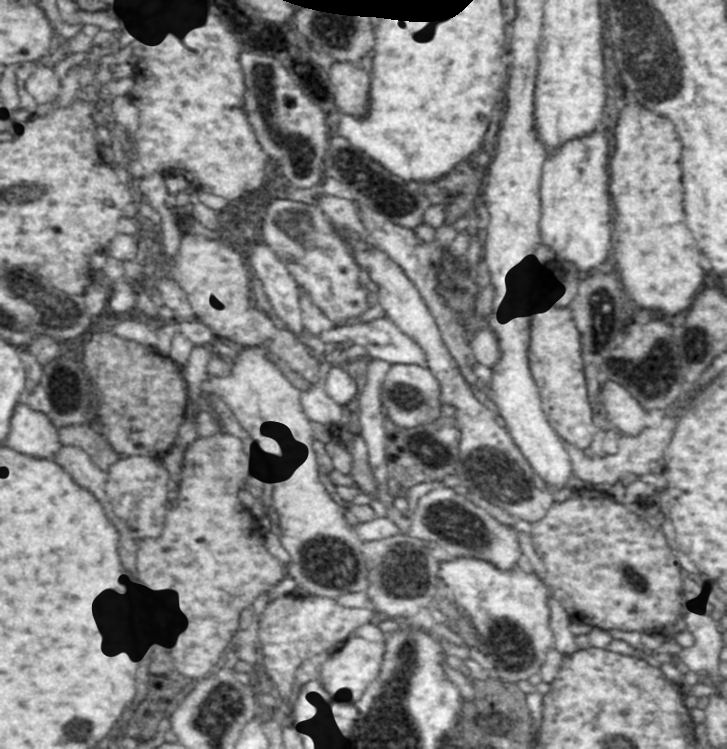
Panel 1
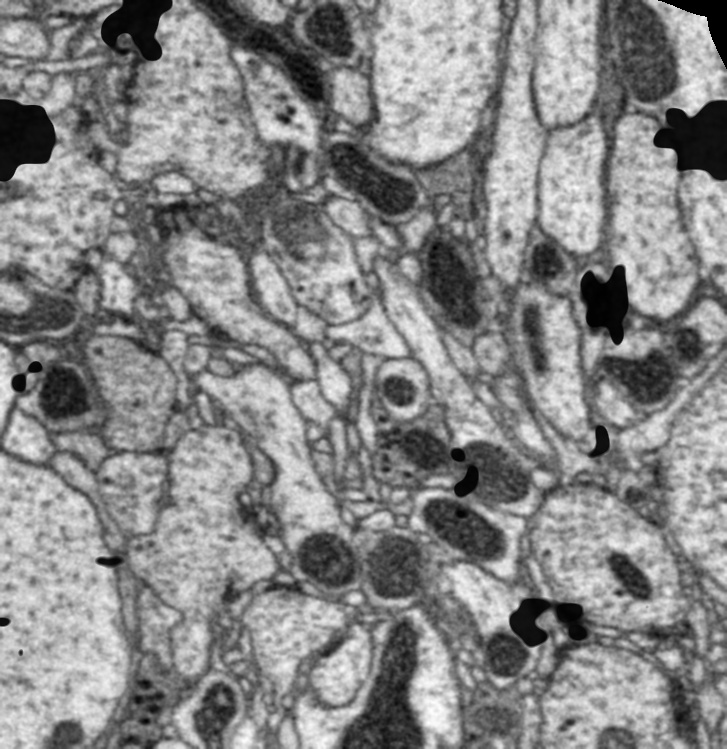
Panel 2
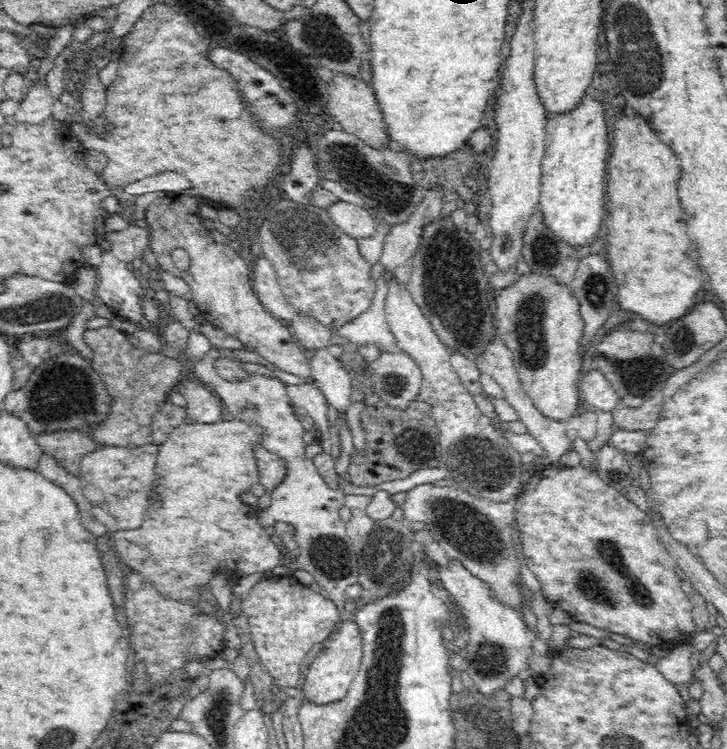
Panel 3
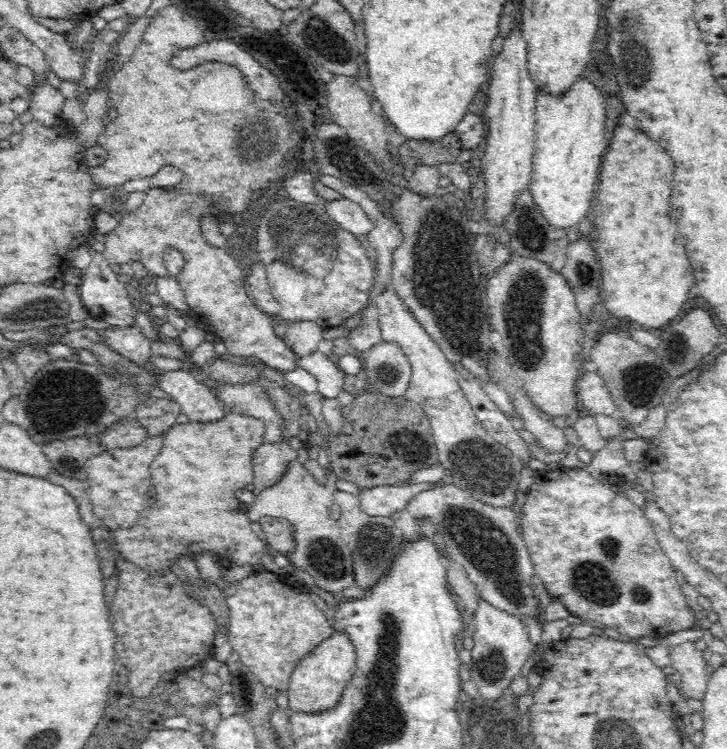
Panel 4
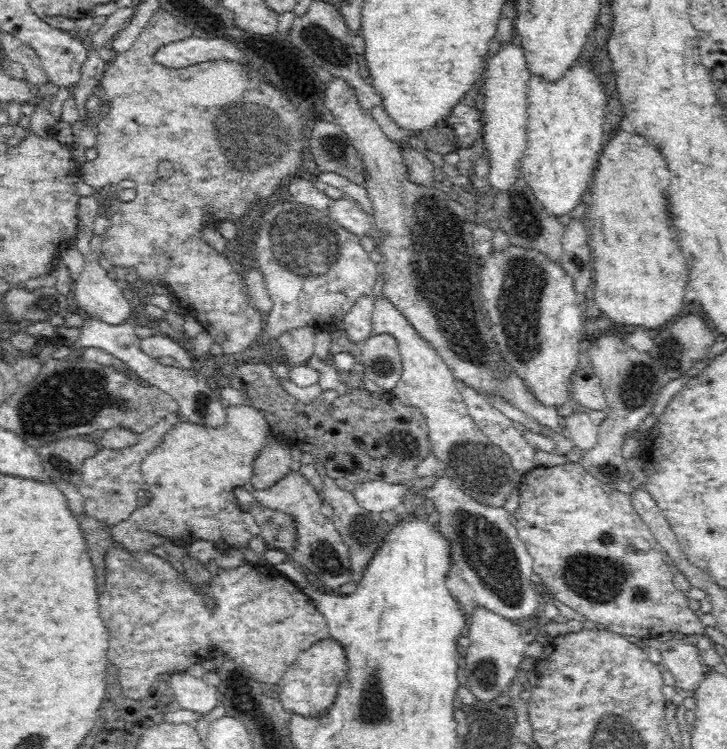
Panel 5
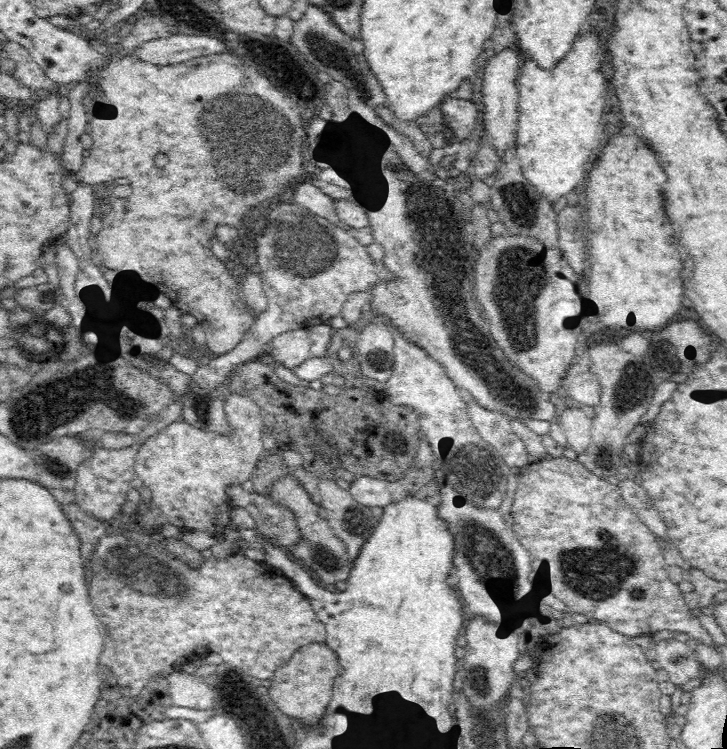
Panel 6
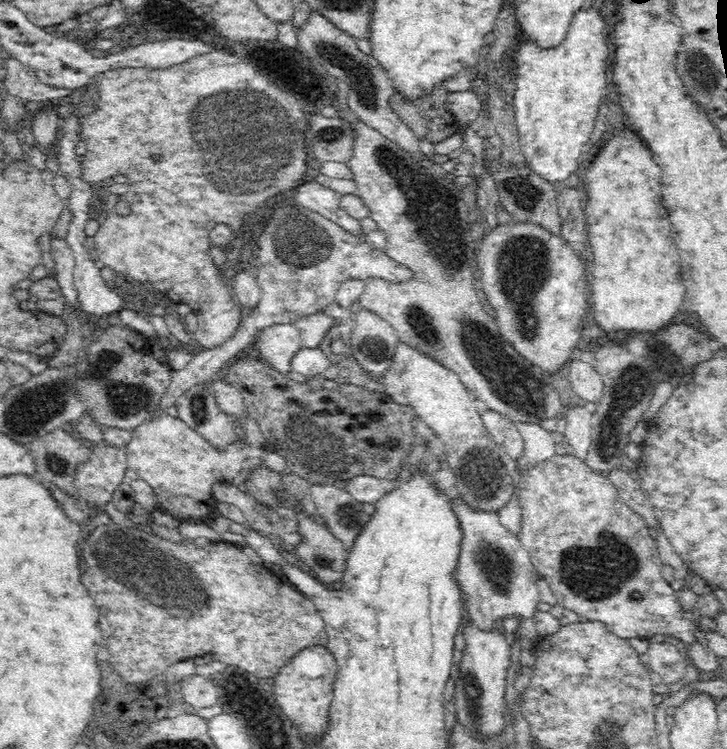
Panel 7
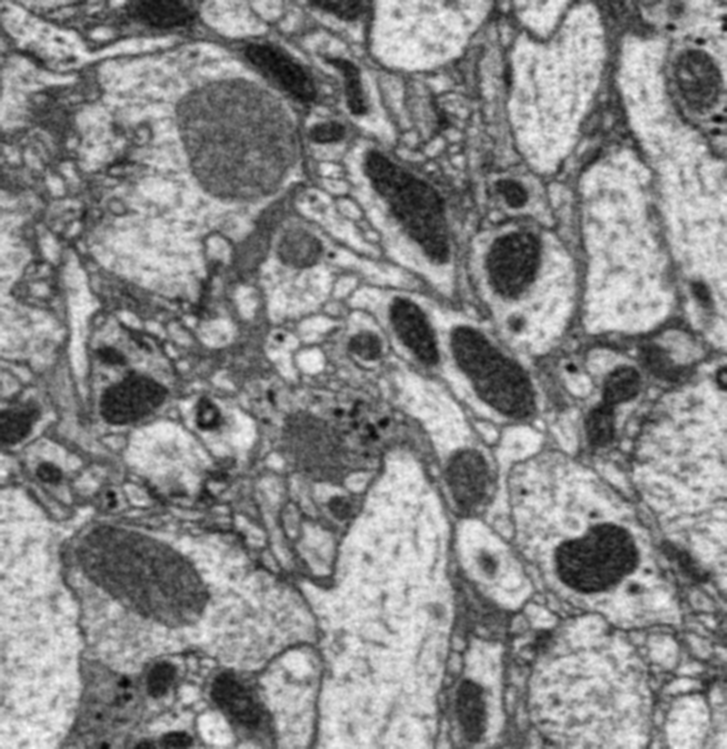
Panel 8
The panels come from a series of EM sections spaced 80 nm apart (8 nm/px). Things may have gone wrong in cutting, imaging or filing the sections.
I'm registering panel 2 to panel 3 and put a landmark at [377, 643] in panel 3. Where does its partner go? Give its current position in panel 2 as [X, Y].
[380, 648]

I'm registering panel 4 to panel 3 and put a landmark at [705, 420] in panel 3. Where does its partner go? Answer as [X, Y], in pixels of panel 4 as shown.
[713, 432]

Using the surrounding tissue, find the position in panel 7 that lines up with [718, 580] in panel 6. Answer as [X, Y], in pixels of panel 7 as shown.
[717, 585]

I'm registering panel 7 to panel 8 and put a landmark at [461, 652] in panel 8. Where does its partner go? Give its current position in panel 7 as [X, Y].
[461, 651]

